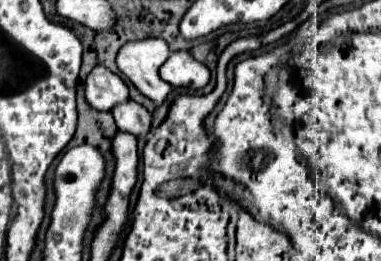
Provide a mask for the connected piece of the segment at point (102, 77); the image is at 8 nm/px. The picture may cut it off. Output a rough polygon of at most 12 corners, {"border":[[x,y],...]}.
{"border":[[102,65],[84,83],[100,113],[130,101],[126,83]]}

